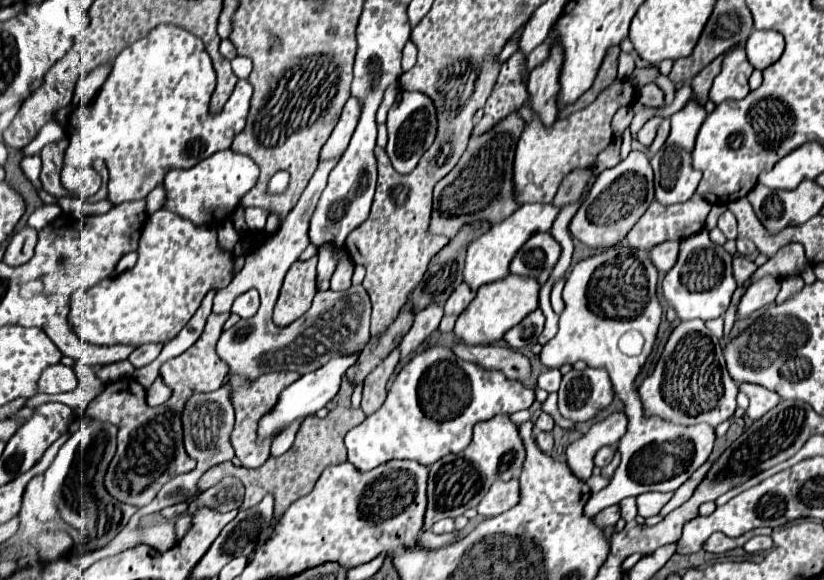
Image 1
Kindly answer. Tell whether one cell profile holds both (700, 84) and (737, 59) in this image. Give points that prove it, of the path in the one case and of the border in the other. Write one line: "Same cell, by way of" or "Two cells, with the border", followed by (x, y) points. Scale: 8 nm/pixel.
Two cells, with the border (708, 99), (708, 94), (711, 90), (713, 81), (715, 80), (715, 77), (720, 73), (721, 63), (723, 62), (724, 55)

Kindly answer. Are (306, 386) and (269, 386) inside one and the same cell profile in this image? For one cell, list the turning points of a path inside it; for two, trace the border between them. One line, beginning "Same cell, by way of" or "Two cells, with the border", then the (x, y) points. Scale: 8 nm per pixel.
Two cells, with the border (274, 437), (262, 441), (258, 440), (259, 421), (269, 411), (273, 410), (276, 402), (279, 402), (280, 394), (291, 383), (295, 383), (302, 376)

